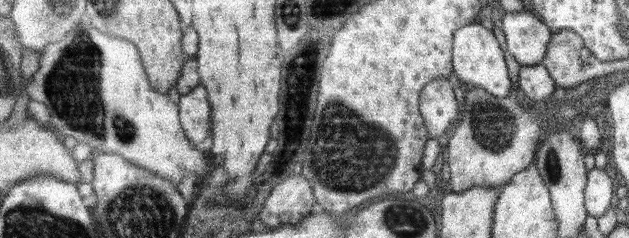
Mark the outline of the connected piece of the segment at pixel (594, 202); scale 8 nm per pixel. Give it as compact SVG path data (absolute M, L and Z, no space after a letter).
M599 169L586 171L583 204L586 213L598 218L610 206L613 199L613 183L609 176Z

